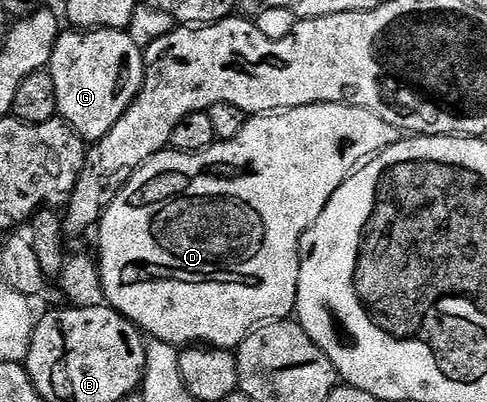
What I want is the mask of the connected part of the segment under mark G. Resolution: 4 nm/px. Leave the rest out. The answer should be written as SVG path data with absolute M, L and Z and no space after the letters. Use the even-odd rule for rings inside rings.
M72 28L67 32L61 33L59 40L56 42L50 63L50 73L54 80L57 115L63 118L64 121L69 122L69 124L80 133L80 137L84 139L85 143L95 144L102 140L102 136L106 136L106 132L110 132L110 128L114 128L114 124L118 124L118 120L122 120L126 108L130 108L132 101L140 95L140 89L144 83L144 51L140 49L138 44L134 44L134 40L123 30L89 30L87 32L81 32Z

